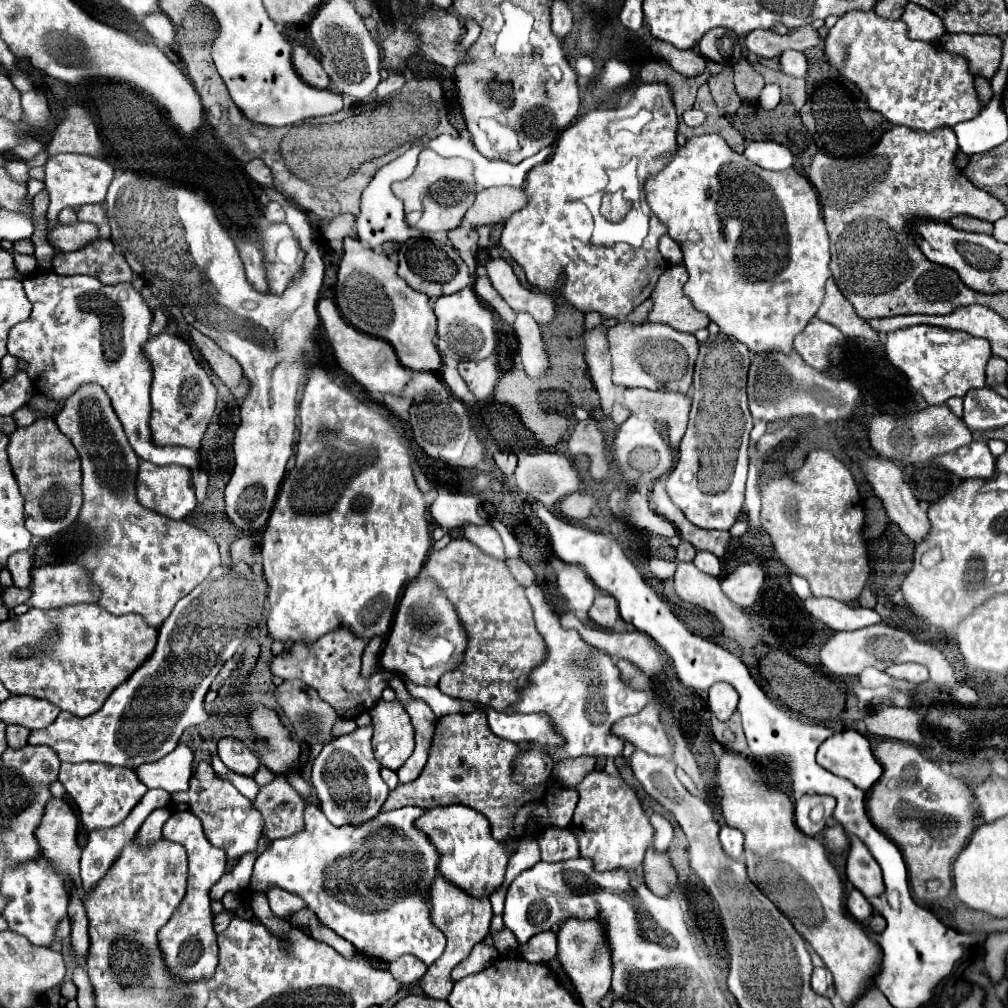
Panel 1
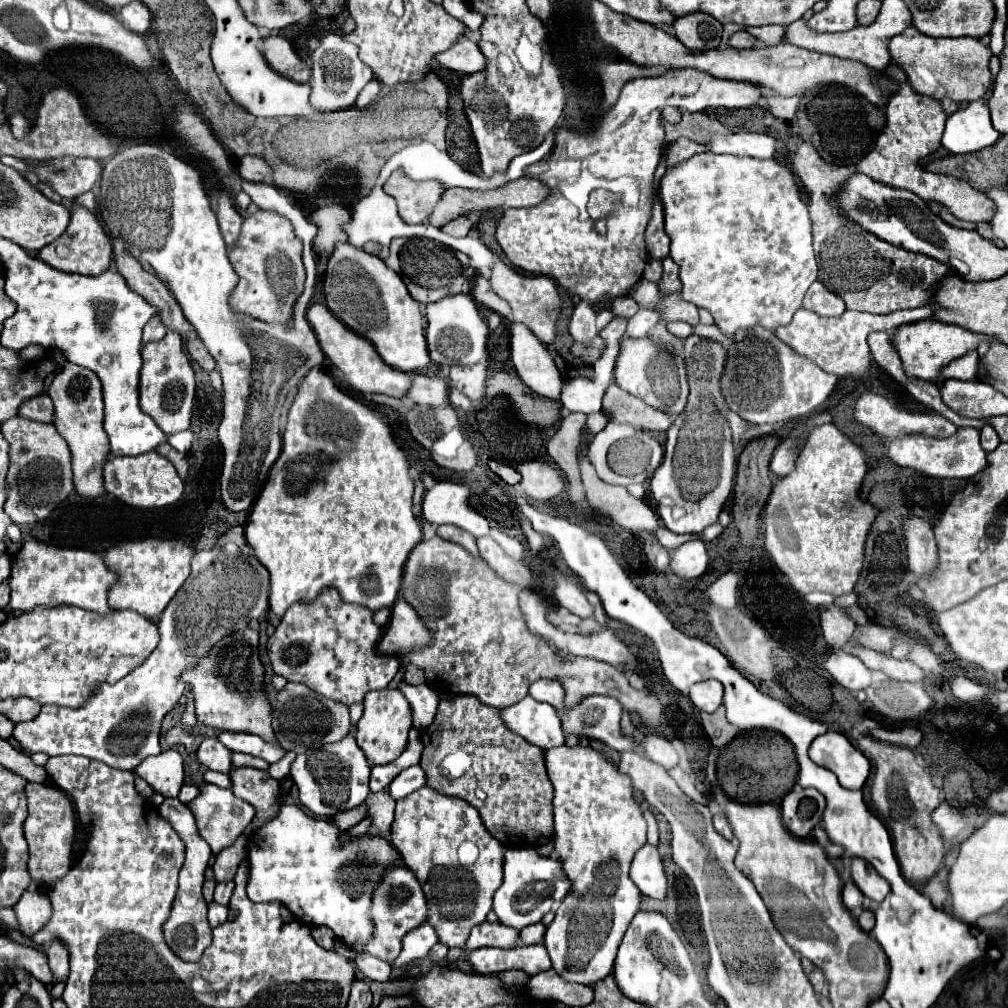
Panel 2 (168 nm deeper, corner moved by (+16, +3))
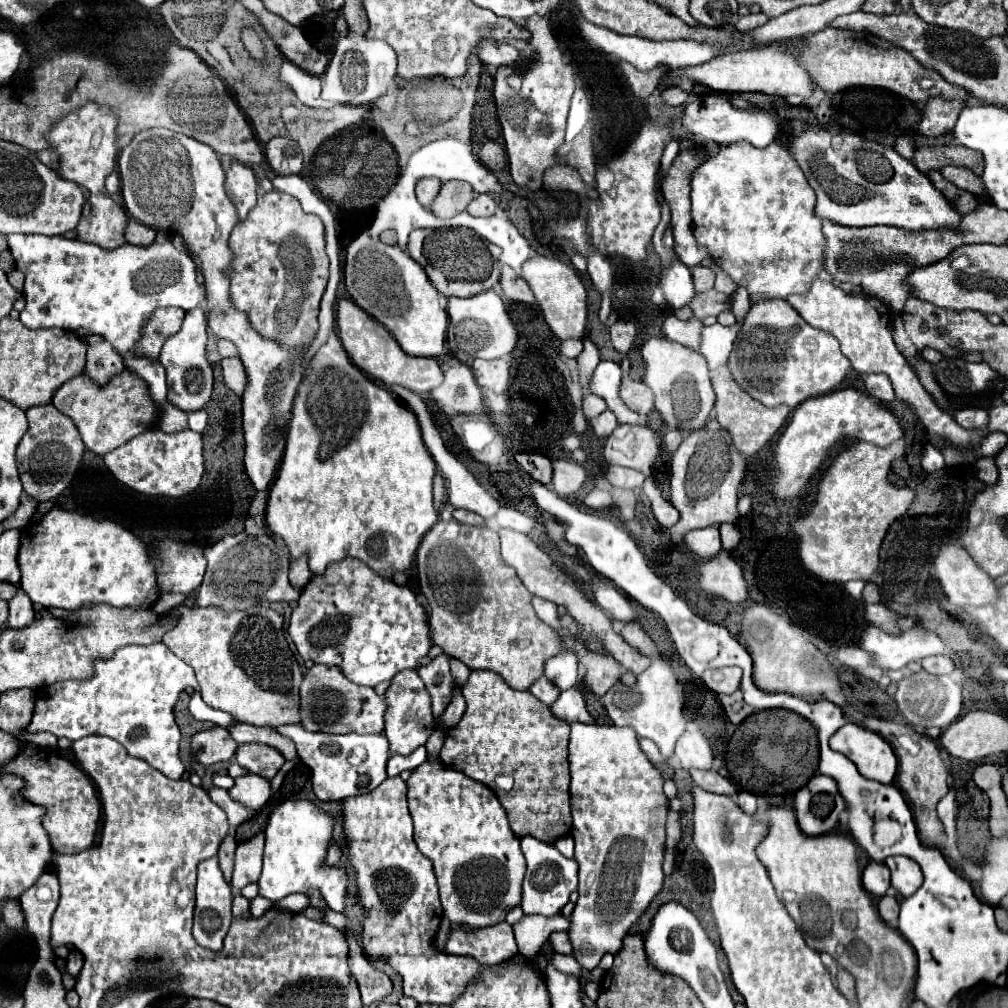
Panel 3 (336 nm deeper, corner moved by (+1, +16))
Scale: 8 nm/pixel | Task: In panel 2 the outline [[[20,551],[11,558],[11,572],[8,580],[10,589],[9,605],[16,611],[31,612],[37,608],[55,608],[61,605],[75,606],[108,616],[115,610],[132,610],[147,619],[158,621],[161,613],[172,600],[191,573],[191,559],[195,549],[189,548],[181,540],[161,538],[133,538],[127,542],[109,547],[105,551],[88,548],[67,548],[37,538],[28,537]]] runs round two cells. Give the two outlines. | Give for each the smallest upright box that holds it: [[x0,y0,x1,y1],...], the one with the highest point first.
[[8,537,119,616],[104,537,195,621]]

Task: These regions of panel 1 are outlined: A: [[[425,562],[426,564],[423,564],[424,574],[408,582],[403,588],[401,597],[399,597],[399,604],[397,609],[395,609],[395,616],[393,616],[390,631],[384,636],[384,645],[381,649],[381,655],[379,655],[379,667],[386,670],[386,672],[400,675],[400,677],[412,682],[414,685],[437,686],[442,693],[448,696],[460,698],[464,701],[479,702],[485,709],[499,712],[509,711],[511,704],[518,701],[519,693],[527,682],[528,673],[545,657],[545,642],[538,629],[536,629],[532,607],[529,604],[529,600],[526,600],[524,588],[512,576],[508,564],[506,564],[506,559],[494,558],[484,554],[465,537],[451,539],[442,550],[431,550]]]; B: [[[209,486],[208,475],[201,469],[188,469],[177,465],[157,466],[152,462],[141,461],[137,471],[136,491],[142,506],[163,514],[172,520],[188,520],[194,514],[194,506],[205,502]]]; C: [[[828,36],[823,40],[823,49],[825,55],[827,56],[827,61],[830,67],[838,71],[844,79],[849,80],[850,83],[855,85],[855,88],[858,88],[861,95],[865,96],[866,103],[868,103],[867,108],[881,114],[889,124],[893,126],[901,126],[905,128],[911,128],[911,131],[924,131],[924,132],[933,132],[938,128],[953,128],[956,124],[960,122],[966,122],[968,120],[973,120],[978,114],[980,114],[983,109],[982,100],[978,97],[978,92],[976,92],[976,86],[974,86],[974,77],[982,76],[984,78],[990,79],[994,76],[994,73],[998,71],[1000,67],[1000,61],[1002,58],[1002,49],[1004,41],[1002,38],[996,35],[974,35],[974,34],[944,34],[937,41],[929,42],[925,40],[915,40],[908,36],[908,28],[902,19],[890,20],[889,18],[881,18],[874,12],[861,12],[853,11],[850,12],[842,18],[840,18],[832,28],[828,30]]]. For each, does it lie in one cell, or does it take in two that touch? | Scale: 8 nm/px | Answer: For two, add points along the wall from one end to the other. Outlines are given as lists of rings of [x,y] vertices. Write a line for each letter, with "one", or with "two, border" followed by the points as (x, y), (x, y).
A: two, border (424, 574), (439, 585), (467, 633), (461, 661), (452, 671), (446, 672), (437, 685)
B: two, border (191, 469), (191, 482), (198, 505)
C: two, border (936, 42), (946, 50), (961, 55), (967, 61), (968, 68), (975, 75)

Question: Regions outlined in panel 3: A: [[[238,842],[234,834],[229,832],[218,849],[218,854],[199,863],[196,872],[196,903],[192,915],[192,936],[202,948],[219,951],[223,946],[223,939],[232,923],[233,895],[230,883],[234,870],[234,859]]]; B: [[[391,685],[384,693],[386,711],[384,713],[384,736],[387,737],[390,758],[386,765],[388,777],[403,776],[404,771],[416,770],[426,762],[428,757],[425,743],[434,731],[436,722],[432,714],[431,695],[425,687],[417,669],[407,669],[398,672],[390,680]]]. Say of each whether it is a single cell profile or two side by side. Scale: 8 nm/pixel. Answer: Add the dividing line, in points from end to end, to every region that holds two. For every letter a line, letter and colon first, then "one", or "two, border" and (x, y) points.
A: two, border (216, 855), (218, 868), (224, 879), (229, 883)
B: two, border (424, 745), (422, 744), (408, 754), (396, 753), (390, 755)

